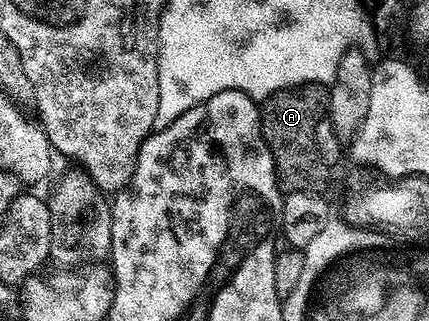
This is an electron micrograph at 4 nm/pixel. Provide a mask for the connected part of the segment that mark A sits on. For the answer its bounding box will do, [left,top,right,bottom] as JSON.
[261,85,331,195]

